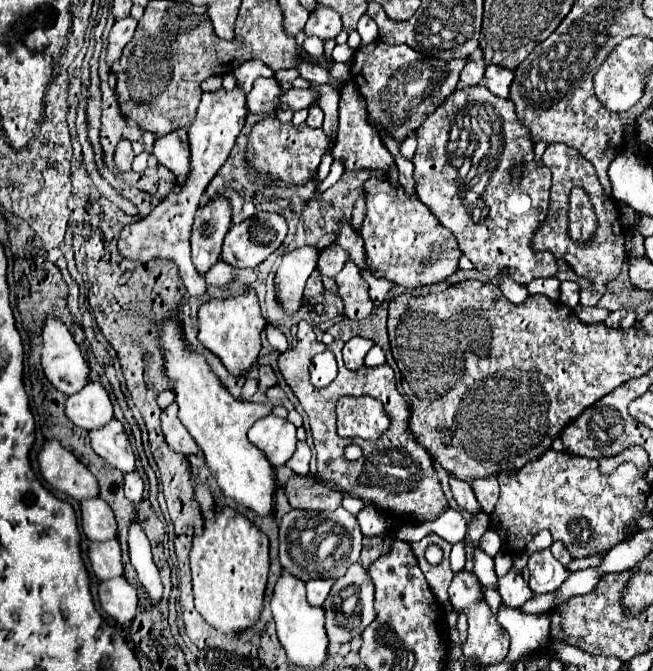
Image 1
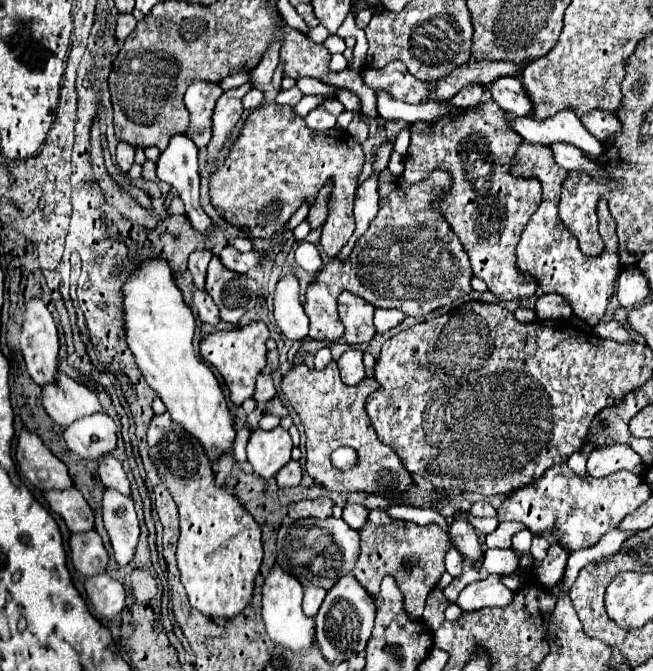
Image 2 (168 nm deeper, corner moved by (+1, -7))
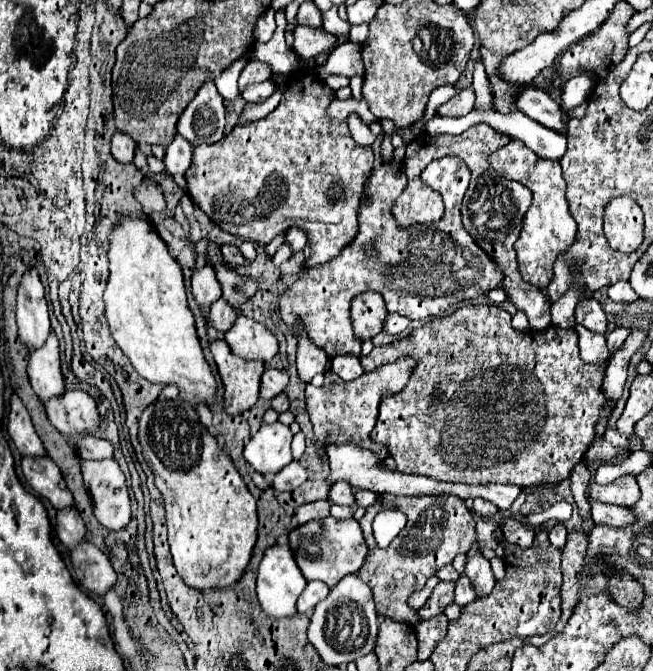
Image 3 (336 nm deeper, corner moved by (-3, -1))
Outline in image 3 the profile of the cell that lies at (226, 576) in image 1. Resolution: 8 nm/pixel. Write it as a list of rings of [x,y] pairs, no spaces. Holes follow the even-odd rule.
[[[157,399],[153,405],[149,405],[149,409],[145,409],[139,421],[139,441],[143,445],[143,457],[153,469],[155,485],[165,499],[169,547],[177,573],[189,587],[197,591],[235,587],[249,565],[257,541],[259,521],[255,497],[245,487],[231,457],[201,425],[197,411],[191,405],[185,405],[181,399]]]

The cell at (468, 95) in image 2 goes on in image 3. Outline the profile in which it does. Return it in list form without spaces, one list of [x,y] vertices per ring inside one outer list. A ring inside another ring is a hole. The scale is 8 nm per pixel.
[[[467,87],[467,89],[461,89],[445,105],[441,105],[437,109],[437,115],[443,115],[443,117],[461,117],[461,115],[467,115],[473,109],[473,103],[475,103],[475,91],[473,91],[473,87]]]

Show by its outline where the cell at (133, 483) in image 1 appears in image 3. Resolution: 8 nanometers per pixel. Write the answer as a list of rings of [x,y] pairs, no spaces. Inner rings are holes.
[[[81,437],[79,443],[79,453],[83,459],[93,461],[93,459],[113,459],[113,445],[109,441],[97,439],[97,437]]]

